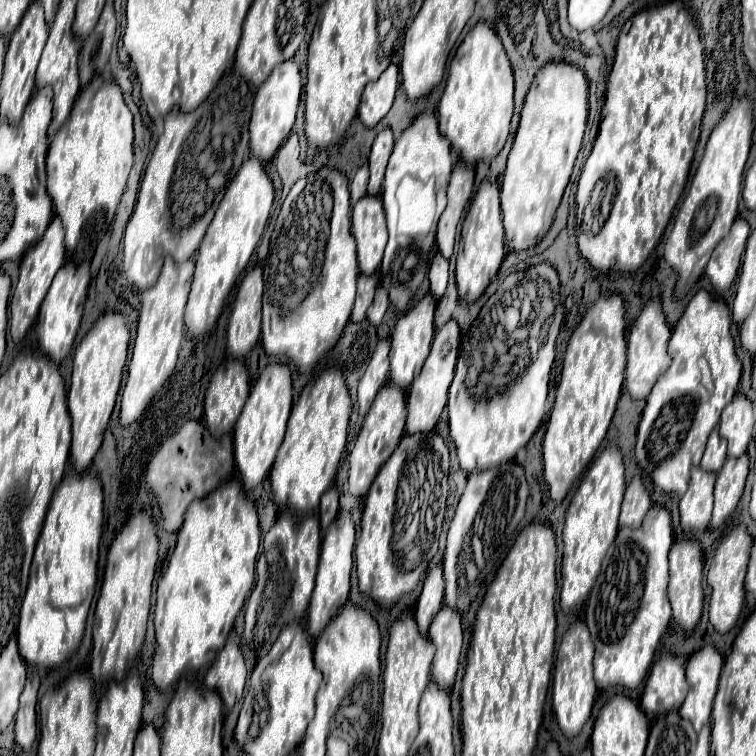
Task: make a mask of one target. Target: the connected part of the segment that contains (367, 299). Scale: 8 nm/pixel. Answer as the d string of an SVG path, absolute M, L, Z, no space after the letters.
M360 275L358 277L358 295L356 295L356 303L352 309L352 321L362 321L366 317L366 309L370 307L372 299L374 299L374 291L378 285L378 277L376 275Z

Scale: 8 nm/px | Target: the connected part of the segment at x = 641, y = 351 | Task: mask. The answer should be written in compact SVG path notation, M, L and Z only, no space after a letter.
M650 301L627 336L626 391L632 399L646 399L658 381L660 373L668 367L670 355L666 353L670 341L670 327L666 325L666 317L662 313L660 301Z

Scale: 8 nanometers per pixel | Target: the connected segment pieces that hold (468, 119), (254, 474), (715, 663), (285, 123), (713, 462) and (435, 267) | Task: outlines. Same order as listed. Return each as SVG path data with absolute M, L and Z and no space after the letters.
M480 21L456 49L456 55L454 55L450 67L452 67L452 73L448 75L446 89L444 89L440 105L438 105L440 133L450 141L450 145L458 151L458 155L464 163L474 165L476 161L494 159L502 151L502 147L508 139L510 121L512 121L512 113L514 113L514 75L512 75L512 67L510 67L508 55L504 51L504 45L502 45L500 37L496 35L496 31L490 25L486 25L484 21Z
M270 363L260 373L256 385L252 387L250 397L248 397L248 401L238 417L236 429L234 429L234 461L236 461L236 453L238 453L236 467L240 471L244 491L252 491L268 475L268 471L276 459L278 447L284 441L290 409L292 409L290 369L280 363Z
M706 645L688 657L686 679L690 691L680 707L680 715L686 721L690 721L696 731L700 731L704 725L710 723L712 701L718 689L722 665L724 665L724 657L712 645Z
M292 59L280 63L270 73L268 81L264 81L264 85L260 85L254 105L252 105L252 119L250 119L250 151L256 159L270 161L274 157L274 153L280 149L282 141L288 137L288 133L296 121L300 93L302 93L300 67Z
M714 429L710 433L710 439L708 439L708 447L704 451L704 457L702 457L702 469L704 471L712 471L712 473L718 473L722 469L726 461L726 445L724 445L724 439L718 435L718 429Z
M436 255L432 265L430 265L430 271L428 271L428 277L430 277L430 291L436 299L440 299L446 291L446 285L448 285L448 261L442 257L442 255Z

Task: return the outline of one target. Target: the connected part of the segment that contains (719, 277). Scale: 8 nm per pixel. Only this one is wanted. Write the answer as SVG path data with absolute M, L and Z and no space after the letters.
M738 217L730 233L714 249L708 261L708 267L706 267L706 275L710 277L716 291L726 291L734 283L738 269L740 269L740 259L742 259L748 235L750 235L748 221Z

